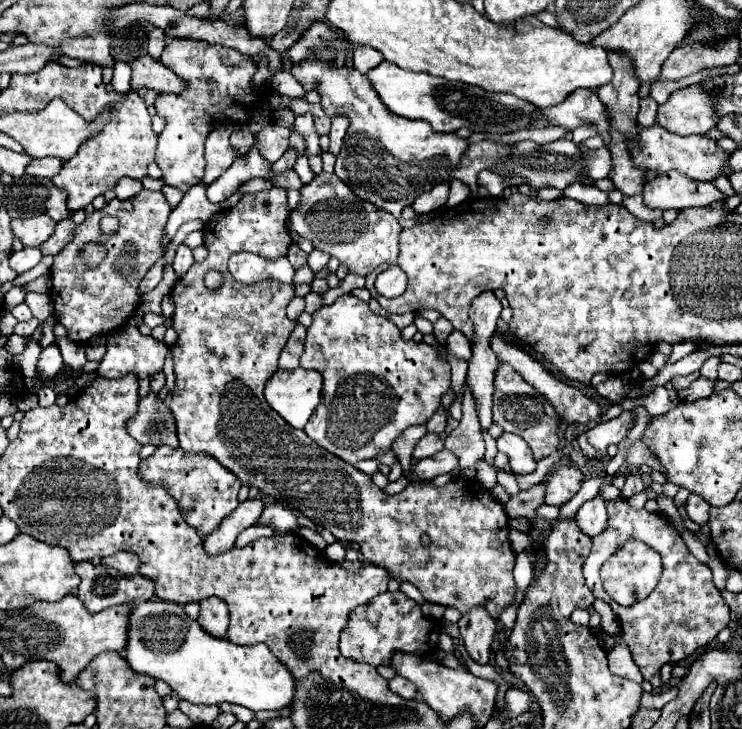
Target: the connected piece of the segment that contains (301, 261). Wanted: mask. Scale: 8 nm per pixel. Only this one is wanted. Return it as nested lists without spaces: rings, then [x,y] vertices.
[[[292,245],[292,247],[290,247],[290,251],[288,251],[288,261],[292,263],[292,267],[294,267],[294,269],[298,269],[298,267],[306,265],[307,256],[308,255],[304,253],[302,249],[298,249],[296,245]]]

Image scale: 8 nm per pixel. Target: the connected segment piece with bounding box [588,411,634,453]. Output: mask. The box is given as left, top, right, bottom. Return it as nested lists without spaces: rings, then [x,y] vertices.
[[[622,411],[618,417],[596,425],[594,429],[588,431],[588,441],[598,449],[598,451],[606,451],[608,445],[616,445],[622,439],[626,439],[628,431],[634,425],[634,415],[630,411]]]

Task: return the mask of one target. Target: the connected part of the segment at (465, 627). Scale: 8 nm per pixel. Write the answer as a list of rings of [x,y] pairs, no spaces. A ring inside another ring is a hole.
[[[476,607],[470,613],[462,615],[462,619],[458,621],[458,627],[470,657],[480,665],[490,663],[496,621],[492,621],[492,617],[482,607]]]

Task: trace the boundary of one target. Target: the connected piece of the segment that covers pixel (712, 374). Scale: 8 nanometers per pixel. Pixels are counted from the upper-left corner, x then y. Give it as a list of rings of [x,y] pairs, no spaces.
[[[710,357],[710,359],[702,365],[700,373],[702,373],[704,377],[708,377],[708,379],[716,379],[716,377],[718,377],[718,365],[720,365],[720,363],[722,363],[720,357]]]

